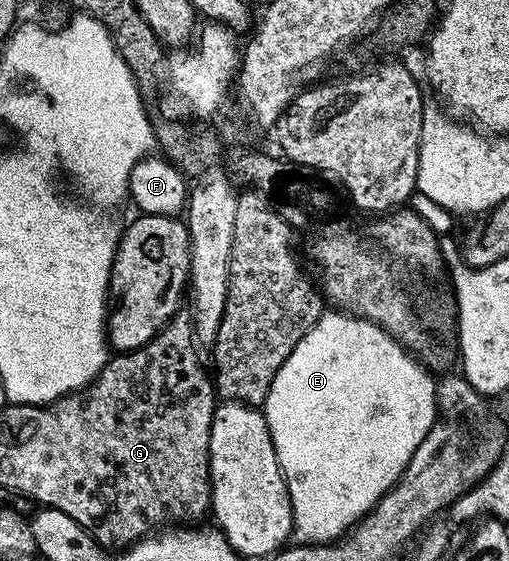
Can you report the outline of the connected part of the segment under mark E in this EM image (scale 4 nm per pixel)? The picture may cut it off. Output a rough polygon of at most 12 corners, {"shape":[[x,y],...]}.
{"shape":[[356,316],[262,403],[300,544],[343,539],[438,422],[436,382]]}

